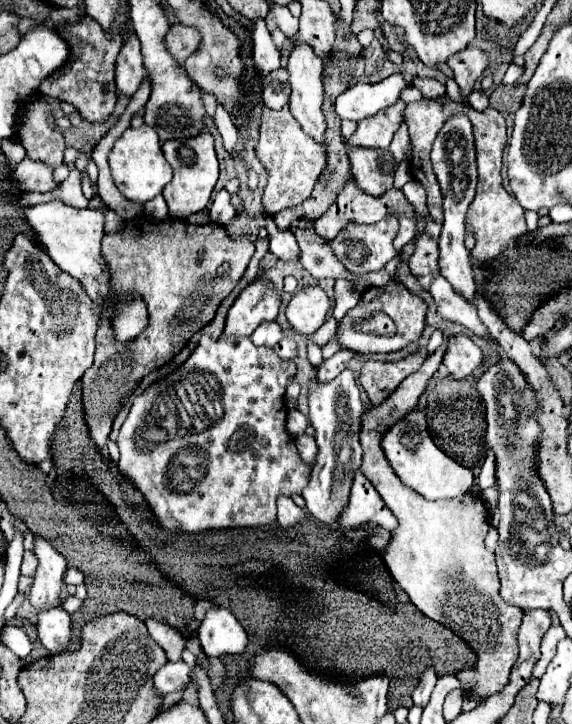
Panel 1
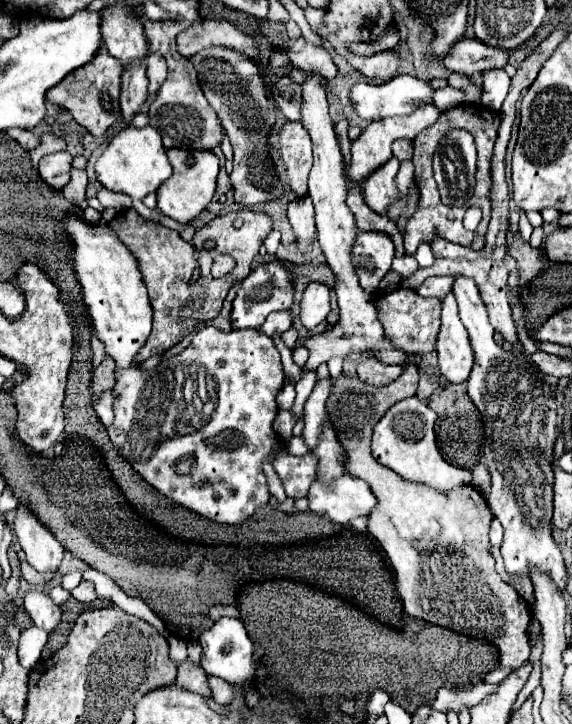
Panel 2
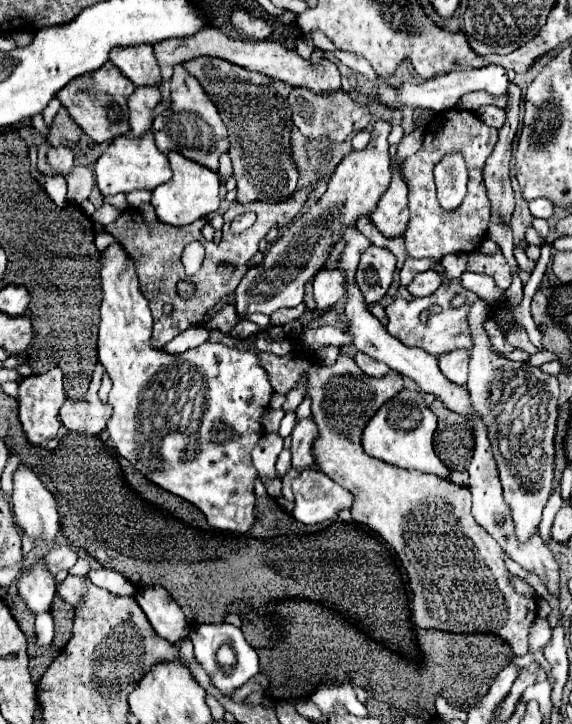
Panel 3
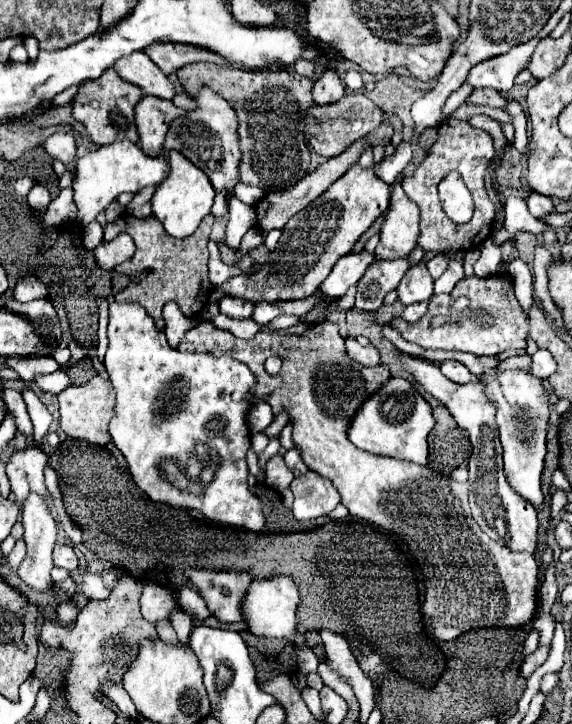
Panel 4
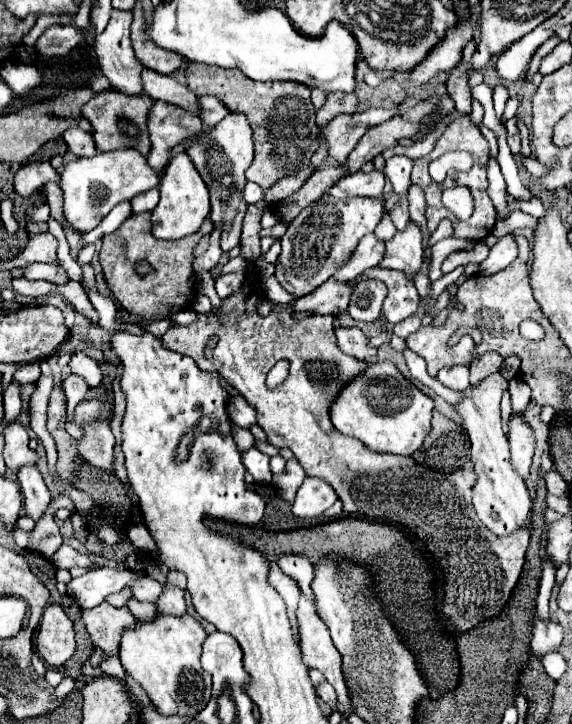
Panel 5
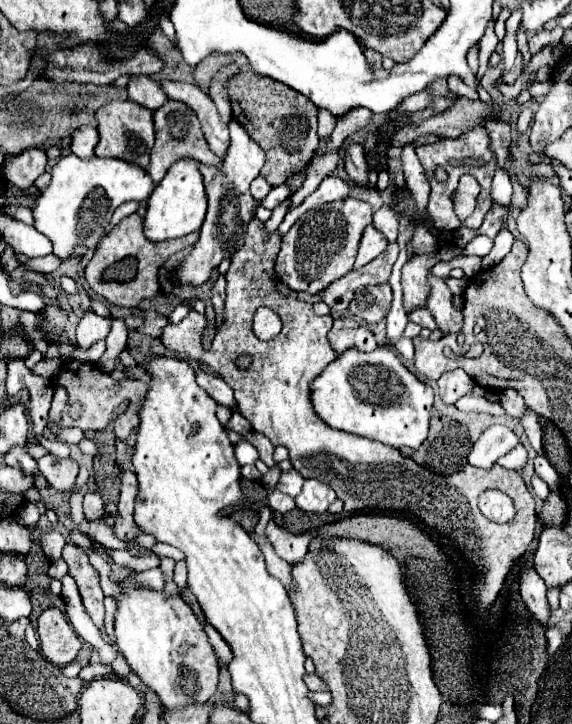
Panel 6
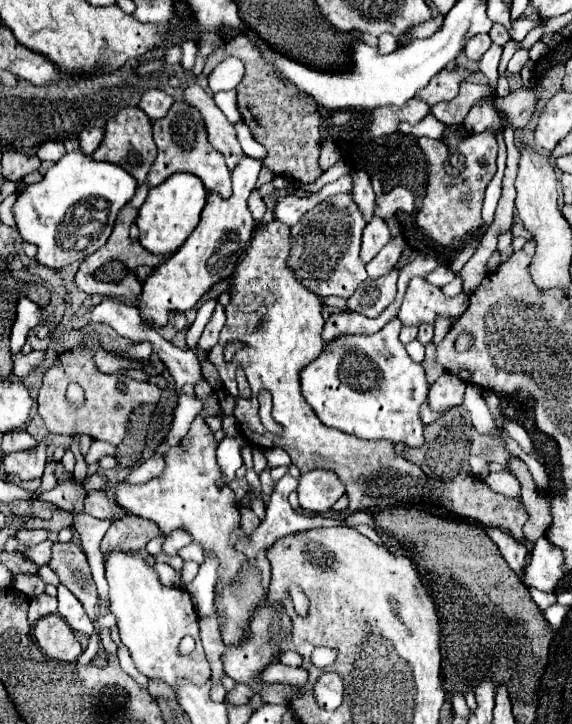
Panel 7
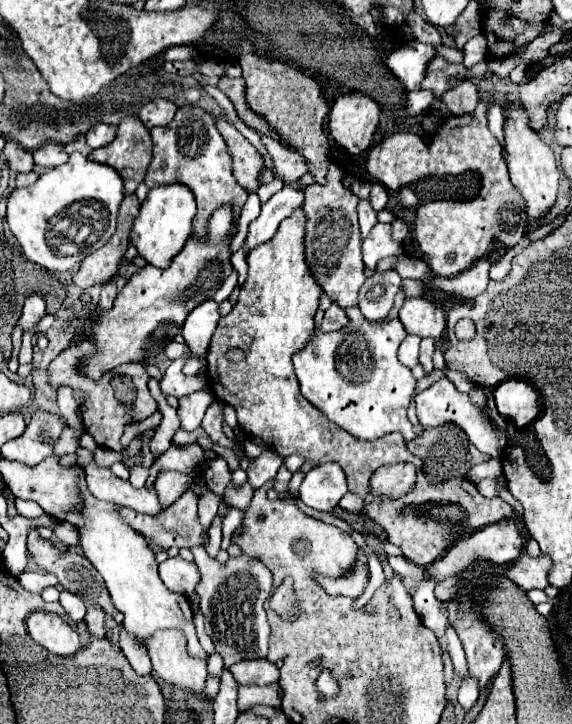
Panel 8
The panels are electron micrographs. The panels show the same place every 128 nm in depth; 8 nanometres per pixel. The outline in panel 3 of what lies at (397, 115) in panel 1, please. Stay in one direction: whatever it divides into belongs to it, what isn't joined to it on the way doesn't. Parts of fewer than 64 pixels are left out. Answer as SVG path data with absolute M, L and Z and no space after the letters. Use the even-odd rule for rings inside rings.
M378 120L374 124L374 130L372 130L372 138L370 138L370 144L366 150L362 152L352 152L348 156L342 158L342 162L336 166L336 170L332 172L330 180L328 180L328 190L318 198L318 202L306 210L298 220L294 220L288 230L270 246L268 254L264 256L264 260L256 266L260 272L246 272L234 292L236 296L236 312L238 316L244 316L244 314L252 314L252 312L262 312L266 316L270 316L274 310L278 308L294 308L302 302L304 298L304 286L306 282L310 282L326 264L334 244L338 244L342 240L342 234L348 226L354 226L358 218L362 216L370 216L382 194L388 190L388 184L390 184L392 178L391 161L389 154L389 143L386 142L388 134L390 134L390 124L384 122L384 120Z

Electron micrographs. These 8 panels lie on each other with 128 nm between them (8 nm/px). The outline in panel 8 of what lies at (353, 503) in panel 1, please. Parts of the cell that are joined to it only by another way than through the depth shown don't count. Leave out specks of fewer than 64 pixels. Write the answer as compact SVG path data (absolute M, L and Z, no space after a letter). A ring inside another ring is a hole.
M336 462L312 468L300 484L300 500L320 512L332 512L346 492L346 474Z

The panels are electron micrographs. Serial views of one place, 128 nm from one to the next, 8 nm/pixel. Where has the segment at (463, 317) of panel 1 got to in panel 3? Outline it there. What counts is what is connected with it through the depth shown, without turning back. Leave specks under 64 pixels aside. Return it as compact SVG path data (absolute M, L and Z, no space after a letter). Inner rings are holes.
M428 270L428 272L414 276L414 280L406 288L414 298L424 298L424 296L434 294L438 286L440 286L440 274L434 270ZM465 271L460 279L464 288L474 292L490 305L495 305L494 303L499 302L504 296L504 291L496 286L490 276Z

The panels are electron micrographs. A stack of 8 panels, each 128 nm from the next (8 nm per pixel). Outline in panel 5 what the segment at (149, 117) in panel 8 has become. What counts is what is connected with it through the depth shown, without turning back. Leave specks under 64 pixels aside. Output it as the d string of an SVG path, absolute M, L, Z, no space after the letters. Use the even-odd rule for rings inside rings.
M114 10L112 12L112 18L106 26L106 30L96 36L94 40L94 52L98 56L98 62L100 62L100 68L102 68L102 74L124 94L130 94L130 96L142 96L144 94L144 86L142 86L142 64L136 60L134 56L134 50L132 50L132 44L130 44L130 24L132 24L132 12L120 12L120 10Z

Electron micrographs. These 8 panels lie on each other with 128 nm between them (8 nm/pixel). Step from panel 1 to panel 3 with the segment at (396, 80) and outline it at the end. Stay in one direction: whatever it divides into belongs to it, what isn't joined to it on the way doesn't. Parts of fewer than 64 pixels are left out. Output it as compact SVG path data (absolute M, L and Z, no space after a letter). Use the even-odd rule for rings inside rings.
M488 64L482 68L474 68L474 70L462 70L462 72L448 72L444 76L426 80L422 84L402 84L402 88L390 88L390 86L380 86L378 90L378 98L384 106L410 106L410 108L430 108L434 112L444 112L448 108L454 108L456 102L474 90L484 90L490 92L494 96L506 94L508 90L508 76L506 70L498 64Z

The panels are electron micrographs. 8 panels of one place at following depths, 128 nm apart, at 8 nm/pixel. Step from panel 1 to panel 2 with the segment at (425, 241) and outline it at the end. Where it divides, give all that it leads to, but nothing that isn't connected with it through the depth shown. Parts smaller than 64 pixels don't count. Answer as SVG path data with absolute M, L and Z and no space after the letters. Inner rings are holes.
M522 64L516 72L516 76L512 78L512 84L508 91L508 96L502 104L500 110L500 130L498 130L498 140L494 146L494 156L492 156L492 166L490 166L490 178L492 178L492 186L490 186L490 200L492 200L492 220L486 232L486 246L482 250L474 251L470 247L458 246L452 242L446 242L442 238L436 238L436 242L432 244L432 252L436 256L434 266L430 268L420 268L418 272L414 272L410 276L410 280L404 282L404 286L416 290L426 278L430 276L442 276L442 274L450 274L450 276L470 276L476 280L480 296L488 308L490 314L490 324L494 326L494 330L500 330L500 334L504 336L504 340L512 342L514 352L520 350L518 338L516 338L516 326L514 320L510 316L510 304L508 304L508 286L506 286L506 278L508 278L508 270L504 266L504 256L508 252L508 226L510 226L510 216L508 216L508 184L506 184L506 176L504 176L504 158L506 158L506 144L510 140L510 130L514 124L514 116L516 116L516 100L520 99L522 90L528 88L534 78L538 76L542 64Z

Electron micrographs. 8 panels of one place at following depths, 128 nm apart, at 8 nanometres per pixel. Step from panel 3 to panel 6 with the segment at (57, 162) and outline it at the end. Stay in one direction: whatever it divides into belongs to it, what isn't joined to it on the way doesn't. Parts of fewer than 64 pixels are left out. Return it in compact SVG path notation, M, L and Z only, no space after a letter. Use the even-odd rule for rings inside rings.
M80 126L72 132L72 146L70 150L80 158L92 158L94 148L98 144L98 130L92 126Z

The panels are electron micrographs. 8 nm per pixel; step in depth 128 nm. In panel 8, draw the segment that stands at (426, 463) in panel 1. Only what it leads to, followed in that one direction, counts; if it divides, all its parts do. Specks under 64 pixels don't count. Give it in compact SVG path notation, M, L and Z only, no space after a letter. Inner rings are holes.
M346 308L346 316L350 322L354 322L352 328L342 328L330 334L314 334L308 344L292 356L302 396L310 400L316 408L320 408L328 416L328 420L362 440L374 440L390 432L400 432L406 440L414 440L416 432L406 416L406 410L414 396L416 380L410 368L400 364L396 356L400 342L406 338L404 326L398 318L392 318L382 324L368 322L358 308Z

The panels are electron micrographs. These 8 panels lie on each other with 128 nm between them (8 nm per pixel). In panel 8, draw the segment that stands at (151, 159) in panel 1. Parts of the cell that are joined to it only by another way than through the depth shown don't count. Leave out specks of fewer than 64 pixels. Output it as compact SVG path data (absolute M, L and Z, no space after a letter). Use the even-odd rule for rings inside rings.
M74 152L66 164L48 170L32 186L14 188L8 198L6 220L18 244L22 246L22 254L26 260L40 264L50 272L64 272L80 264L84 256L96 252L110 240L110 236L116 230L116 216L122 198L124 198L124 182L120 180L120 174L114 168L108 168L106 164L96 164L84 158L82 154Z

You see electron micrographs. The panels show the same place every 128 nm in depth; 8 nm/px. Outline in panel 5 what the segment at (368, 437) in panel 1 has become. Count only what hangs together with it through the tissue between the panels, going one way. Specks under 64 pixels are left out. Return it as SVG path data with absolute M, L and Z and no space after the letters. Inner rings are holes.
M250 268L244 276L244 282L238 292L230 294L226 300L222 300L220 306L212 306L214 318L198 316L194 322L188 326L172 326L168 332L162 336L162 346L190 356L196 360L200 370L210 370L210 372L220 372L220 376L234 388L238 390L240 396L246 398L246 402L256 408L256 422L258 426L266 432L266 438L272 446L276 448L290 448L294 452L294 458L300 462L304 468L306 476L316 476L324 482L328 482L338 498L344 504L346 514L354 516L366 516L372 520L386 520L386 522L398 522L400 526L406 528L410 536L416 536L428 552L440 562L446 584L444 584L444 604L442 612L448 616L452 626L458 632L474 628L478 622L484 622L492 616L496 616L504 604L508 602L512 588L516 586L522 566L524 566L524 556L530 540L528 526L520 526L516 532L508 536L496 536L492 534L476 516L472 508L472 488L476 484L476 474L474 470L456 470L452 474L442 474L430 468L420 466L414 458L408 456L398 456L398 454L386 454L386 452L374 452L368 450L360 440L348 438L334 430L330 416L328 416L328 406L332 400L338 396L340 386L346 384L352 376L360 374L366 364L340 352L336 338L334 338L334 318L332 316L320 316L314 314L306 320L294 320L292 314L294 310L290 306L276 306L268 316L258 314L258 304L264 300L262 288L260 288L260 274L256 268ZM210 336L218 336L218 344L214 348L214 356L206 358L204 356L204 346ZM278 360L288 360L288 378L284 384L280 384L274 390L268 390L266 386L266 374L268 370L278 362Z

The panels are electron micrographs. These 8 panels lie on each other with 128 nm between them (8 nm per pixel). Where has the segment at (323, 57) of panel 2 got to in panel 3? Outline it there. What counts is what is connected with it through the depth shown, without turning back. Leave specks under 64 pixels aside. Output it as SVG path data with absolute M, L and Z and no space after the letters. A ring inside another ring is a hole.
M236 4L232 10L232 24L236 30L240 30L244 34L244 40L230 38L224 32L220 32L220 28L204 28L196 36L164 40L160 44L154 44L154 56L160 64L162 80L172 78L172 70L176 64L192 60L196 56L214 56L214 58L228 60L236 66L272 76L282 82L288 82L292 86L306 86L314 94L334 94L340 90L340 72L328 58L320 60L318 66L312 66L308 60L302 60L294 50L286 50L282 44L274 44L269 40L269 35L275 26L274 23L246 10L242 4Z

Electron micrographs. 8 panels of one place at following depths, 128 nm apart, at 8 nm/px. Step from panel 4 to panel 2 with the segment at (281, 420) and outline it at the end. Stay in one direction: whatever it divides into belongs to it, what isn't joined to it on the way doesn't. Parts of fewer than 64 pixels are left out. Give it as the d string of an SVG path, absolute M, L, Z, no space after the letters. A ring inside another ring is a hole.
M310 74L310 80L302 84L304 88L304 100L302 100L302 126L308 130L312 138L312 148L314 148L314 166L310 170L310 180L308 180L308 196L314 202L316 208L316 230L318 230L318 242L322 246L322 252L326 256L328 266L334 272L334 292L338 298L338 308L340 308L340 322L334 324L332 330L326 330L322 334L316 334L304 342L298 342L296 346L304 346L310 352L308 362L302 366L302 374L308 370L316 370L322 362L330 360L332 356L348 356L352 352L362 352L368 350L372 352L380 362L384 364L398 364L398 366L408 366L414 364L418 366L420 372L424 372L432 382L436 380L436 370L432 366L422 366L416 362L416 356L396 348L384 334L384 328L376 316L376 306L372 294L364 292L358 284L356 268L350 258L352 244L356 242L356 220L350 208L346 206L346 194L348 194L348 182L344 178L344 158L340 154L340 146L336 140L334 126L328 116L328 100L326 92L322 88L322 78L316 74Z

